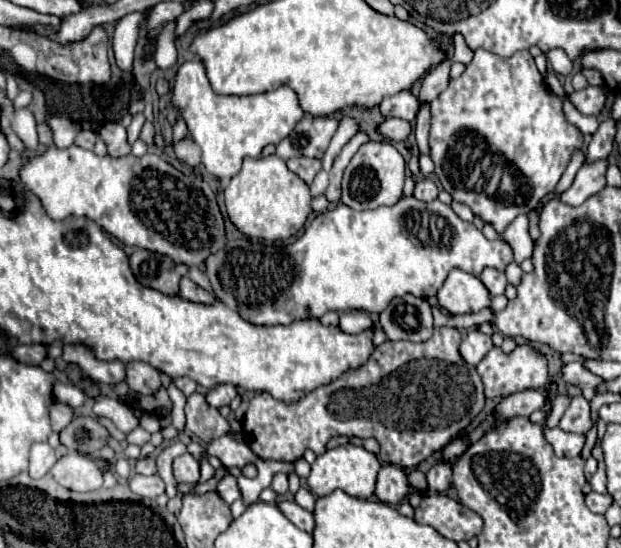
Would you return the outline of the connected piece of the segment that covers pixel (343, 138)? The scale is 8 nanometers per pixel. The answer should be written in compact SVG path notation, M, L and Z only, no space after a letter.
M347 117L347 119L341 119L341 121L339 121L339 129L335 131L335 135L333 135L333 139L331 139L331 143L329 143L329 149L325 151L325 157L321 159L325 171L331 169L333 161L335 161L335 157L341 153L343 145L345 145L357 131L359 131L359 125L357 125L355 119L349 119L349 117Z

